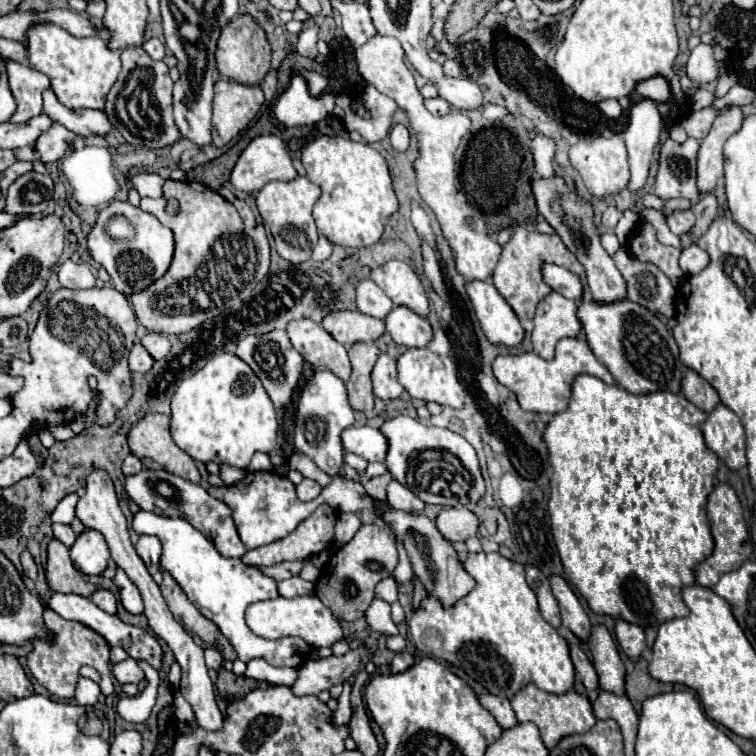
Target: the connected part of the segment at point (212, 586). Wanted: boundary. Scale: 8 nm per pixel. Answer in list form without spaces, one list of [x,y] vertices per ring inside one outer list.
[[[139,510],[133,516],[131,528],[135,532],[151,534],[161,540],[161,546],[163,546],[161,568],[167,570],[177,580],[177,584],[183,588],[187,598],[201,610],[201,614],[219,626],[223,636],[227,636],[231,646],[237,650],[239,660],[249,662],[253,658],[263,658],[271,666],[289,666],[289,668],[299,668],[307,660],[311,646],[305,644],[305,640],[293,638],[293,636],[267,640],[267,638],[255,636],[245,624],[245,610],[249,604],[279,596],[277,582],[273,578],[261,574],[253,566],[245,566],[241,560],[223,558],[215,550],[213,542],[207,540],[185,518],[167,518],[155,512]]]

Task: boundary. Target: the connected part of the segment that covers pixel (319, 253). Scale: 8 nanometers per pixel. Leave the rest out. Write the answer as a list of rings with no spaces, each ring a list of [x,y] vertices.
[[[319,236],[319,242],[317,242],[317,246],[313,248],[313,260],[317,260],[317,262],[323,262],[323,260],[327,260],[329,256],[331,256],[331,242],[325,238],[325,236]]]

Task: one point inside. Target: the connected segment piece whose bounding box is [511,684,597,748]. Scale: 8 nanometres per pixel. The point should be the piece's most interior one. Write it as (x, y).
(556, 715)

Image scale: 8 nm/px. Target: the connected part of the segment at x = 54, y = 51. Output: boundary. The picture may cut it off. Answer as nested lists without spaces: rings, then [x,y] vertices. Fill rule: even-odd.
[[[39,22],[29,26],[27,52],[29,52],[29,66],[45,74],[61,104],[73,110],[77,108],[103,110],[105,96],[121,72],[121,58],[119,58],[121,50],[111,50],[107,40],[101,40],[97,36],[75,38],[67,30],[51,22]]]

